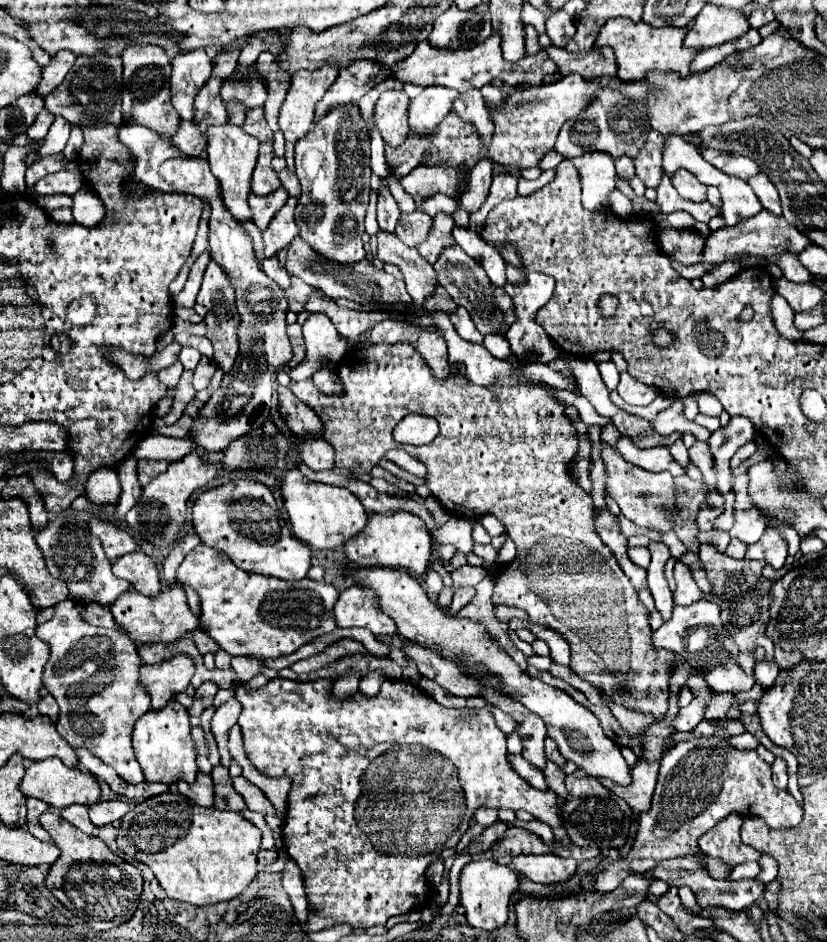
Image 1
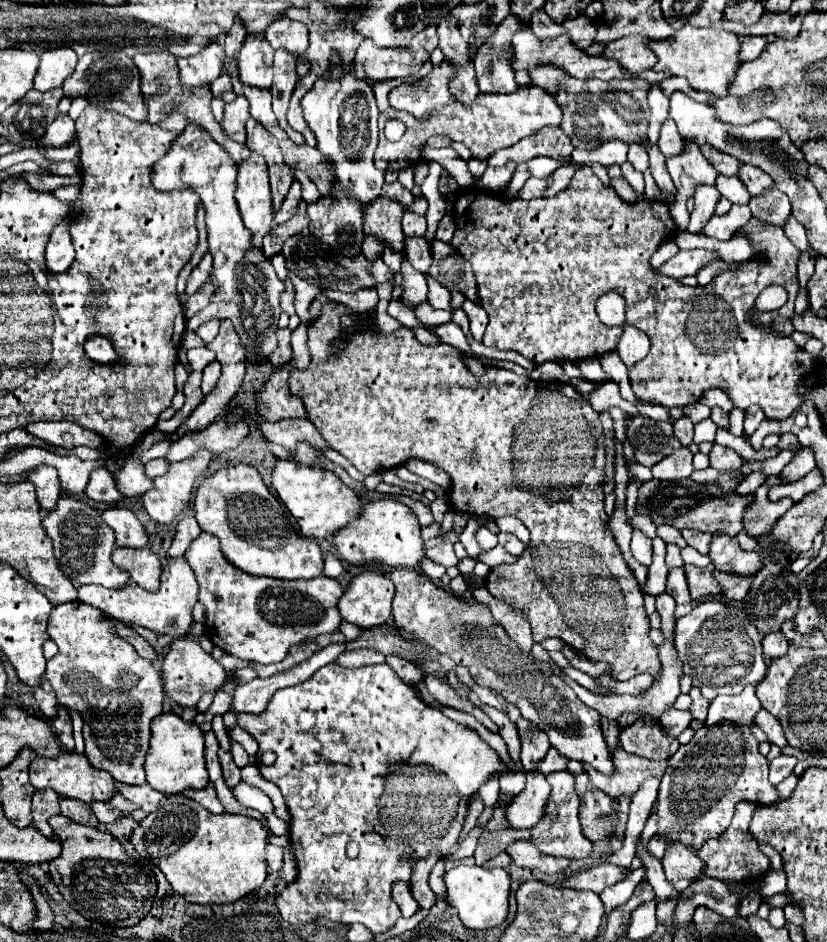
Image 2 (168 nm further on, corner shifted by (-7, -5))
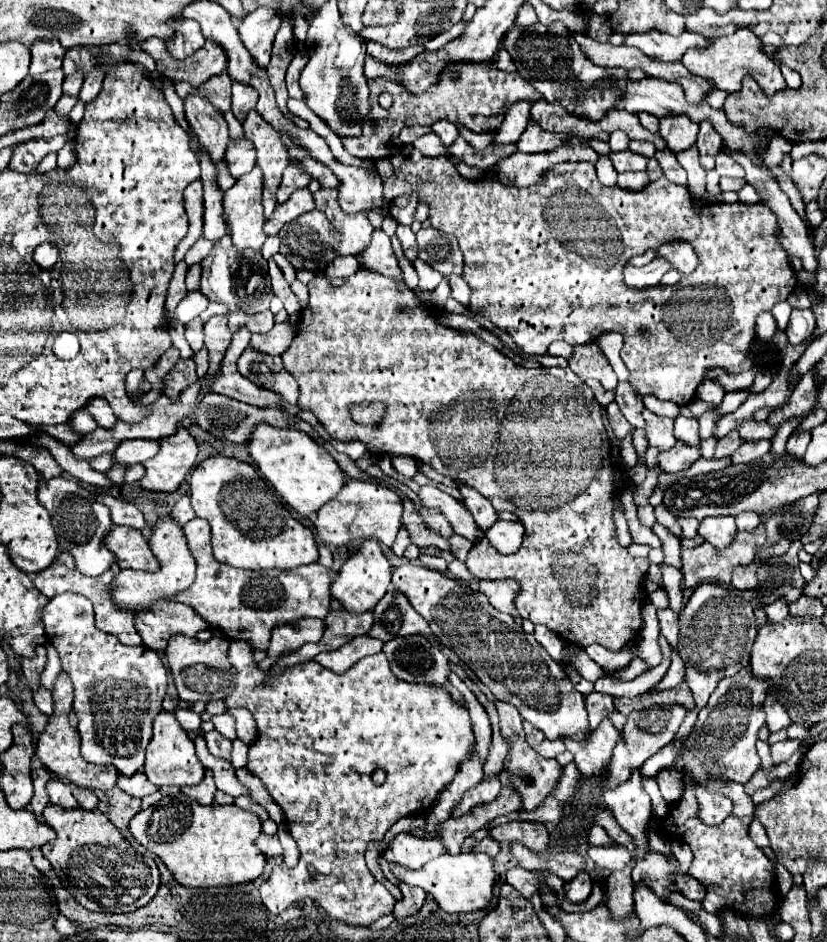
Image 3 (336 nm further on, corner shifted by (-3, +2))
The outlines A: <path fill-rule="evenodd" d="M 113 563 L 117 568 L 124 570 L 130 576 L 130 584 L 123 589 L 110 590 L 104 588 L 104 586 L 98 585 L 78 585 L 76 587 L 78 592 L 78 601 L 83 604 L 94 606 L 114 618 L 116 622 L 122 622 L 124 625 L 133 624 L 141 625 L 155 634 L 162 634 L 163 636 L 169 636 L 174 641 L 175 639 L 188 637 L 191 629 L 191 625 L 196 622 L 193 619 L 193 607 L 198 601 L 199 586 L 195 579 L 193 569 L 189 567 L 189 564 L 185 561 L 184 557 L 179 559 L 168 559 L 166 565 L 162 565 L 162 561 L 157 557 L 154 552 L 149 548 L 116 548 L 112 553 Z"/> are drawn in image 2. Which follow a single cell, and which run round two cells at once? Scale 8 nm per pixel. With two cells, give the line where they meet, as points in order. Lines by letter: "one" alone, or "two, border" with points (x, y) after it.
A: two, border (163, 566), (157, 591), (149, 591), (131, 582)

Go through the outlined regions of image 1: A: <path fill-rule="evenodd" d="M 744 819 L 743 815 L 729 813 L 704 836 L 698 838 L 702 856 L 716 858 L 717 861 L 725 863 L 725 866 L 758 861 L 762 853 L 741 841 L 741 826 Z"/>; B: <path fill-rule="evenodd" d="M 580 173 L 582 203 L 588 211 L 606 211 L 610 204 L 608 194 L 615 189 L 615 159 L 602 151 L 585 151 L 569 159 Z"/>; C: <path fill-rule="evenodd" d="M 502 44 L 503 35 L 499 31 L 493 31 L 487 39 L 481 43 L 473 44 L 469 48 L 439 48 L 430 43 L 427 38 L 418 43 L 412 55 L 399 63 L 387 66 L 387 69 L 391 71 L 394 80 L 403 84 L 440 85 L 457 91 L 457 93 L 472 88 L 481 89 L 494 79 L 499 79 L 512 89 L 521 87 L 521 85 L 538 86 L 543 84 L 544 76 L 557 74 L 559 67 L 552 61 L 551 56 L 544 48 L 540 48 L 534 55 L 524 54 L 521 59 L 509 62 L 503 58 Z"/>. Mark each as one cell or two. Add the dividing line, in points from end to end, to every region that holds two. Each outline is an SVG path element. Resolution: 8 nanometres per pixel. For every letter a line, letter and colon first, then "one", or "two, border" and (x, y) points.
A: one
B: one
C: one

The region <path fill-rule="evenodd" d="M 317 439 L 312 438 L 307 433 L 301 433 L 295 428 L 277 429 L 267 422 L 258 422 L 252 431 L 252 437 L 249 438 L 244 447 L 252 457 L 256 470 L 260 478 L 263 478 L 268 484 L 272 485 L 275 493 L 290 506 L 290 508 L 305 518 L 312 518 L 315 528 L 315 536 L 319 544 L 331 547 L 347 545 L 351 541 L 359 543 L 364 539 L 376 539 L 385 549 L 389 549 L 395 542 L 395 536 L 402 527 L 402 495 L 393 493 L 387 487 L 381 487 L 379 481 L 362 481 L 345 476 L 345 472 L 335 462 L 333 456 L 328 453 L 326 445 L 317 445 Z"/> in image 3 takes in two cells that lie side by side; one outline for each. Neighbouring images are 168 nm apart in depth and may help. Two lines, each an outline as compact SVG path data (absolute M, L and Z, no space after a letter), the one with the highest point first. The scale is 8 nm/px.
M258 422L252 431L252 437L249 438L244 447L252 457L256 470L258 470L260 478L263 478L268 484L272 485L275 493L290 506L290 508L305 518L312 518L319 512L319 508L326 504L327 501L337 497L346 481L345 472L335 462L333 456L328 453L326 445L317 445L317 439L312 438L307 433L301 433L295 428L277 429L267 422Z
M347 477L337 497L322 505L313 517L317 542L336 550L335 547L347 545L351 541L356 541L357 544L364 539L376 539L388 550L402 527L402 495L381 487L381 484L383 483L371 479L362 481Z

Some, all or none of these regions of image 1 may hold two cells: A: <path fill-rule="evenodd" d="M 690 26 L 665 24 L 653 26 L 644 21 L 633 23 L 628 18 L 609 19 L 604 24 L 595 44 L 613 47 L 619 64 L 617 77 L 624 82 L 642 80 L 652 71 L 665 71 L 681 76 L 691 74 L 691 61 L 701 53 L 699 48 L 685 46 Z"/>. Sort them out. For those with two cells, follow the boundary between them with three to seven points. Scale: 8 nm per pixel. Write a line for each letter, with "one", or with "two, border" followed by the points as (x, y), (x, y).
A: one

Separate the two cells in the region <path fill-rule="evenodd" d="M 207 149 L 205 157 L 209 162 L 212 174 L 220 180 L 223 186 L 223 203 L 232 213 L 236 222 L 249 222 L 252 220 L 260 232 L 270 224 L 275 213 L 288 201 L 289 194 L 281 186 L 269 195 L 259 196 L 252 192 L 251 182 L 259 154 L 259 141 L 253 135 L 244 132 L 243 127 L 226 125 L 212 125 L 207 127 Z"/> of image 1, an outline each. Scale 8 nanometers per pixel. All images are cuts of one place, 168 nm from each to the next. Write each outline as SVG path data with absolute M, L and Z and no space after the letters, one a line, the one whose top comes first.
M226 124L212 125L207 128L208 143L205 157L209 162L212 174L220 180L220 184L223 186L223 203L236 222L249 222L252 214L248 198L252 192L251 182L259 154L259 141L253 135L245 133L243 127Z
M283 186L265 196L259 196L251 192L248 198L252 214L251 220L260 232L264 232L275 213L287 203L288 198L288 191Z

